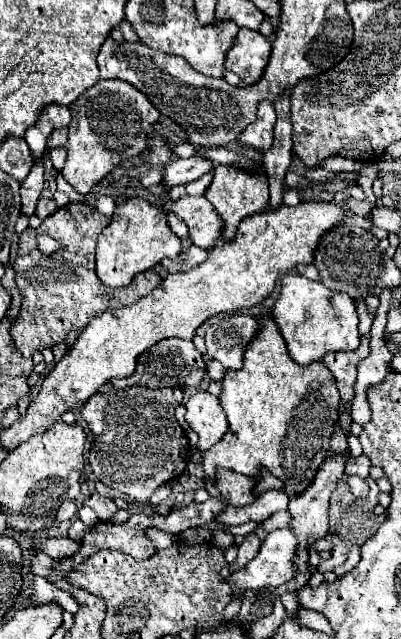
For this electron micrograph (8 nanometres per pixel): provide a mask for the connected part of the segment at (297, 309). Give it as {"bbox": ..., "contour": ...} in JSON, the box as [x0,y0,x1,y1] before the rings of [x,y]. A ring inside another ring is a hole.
{"bbox":[272,273,358,365],"contour":[[[288,273],[282,279],[280,297],[272,309],[272,317],[286,341],[290,357],[298,365],[320,361],[330,351],[350,351],[358,347],[358,315],[354,299],[348,293],[328,289],[320,281],[306,279],[300,273]]]}

